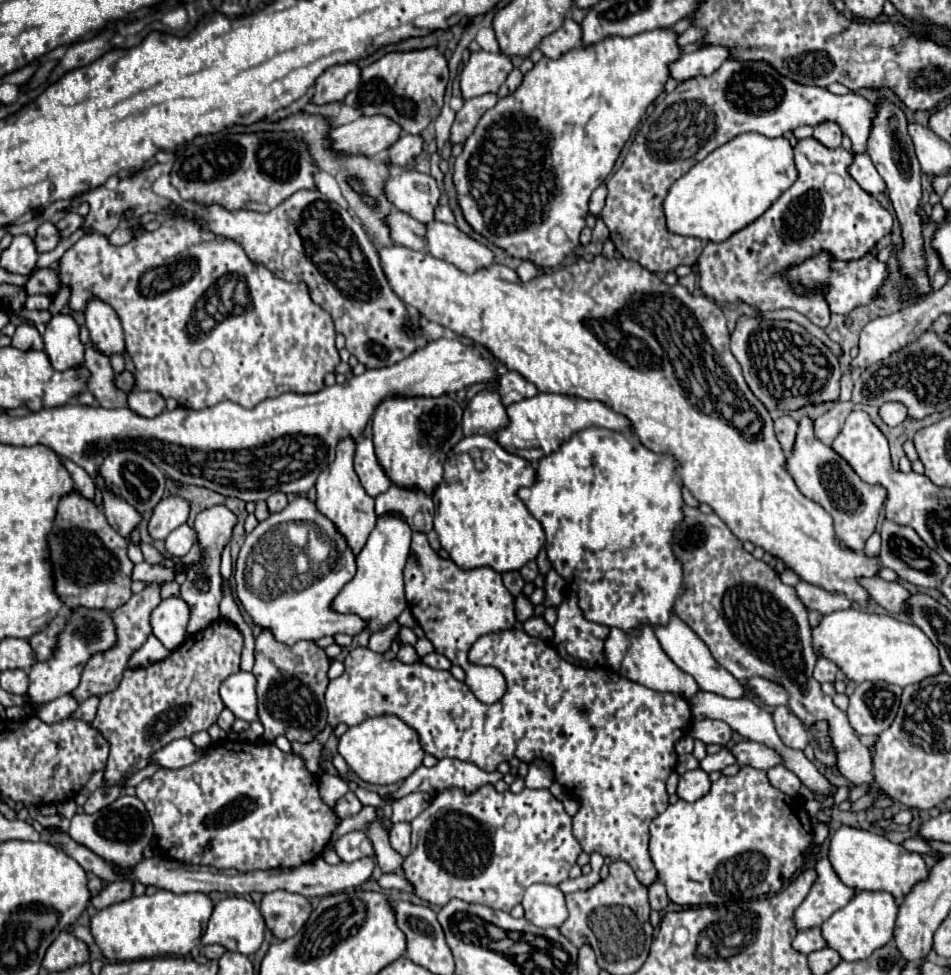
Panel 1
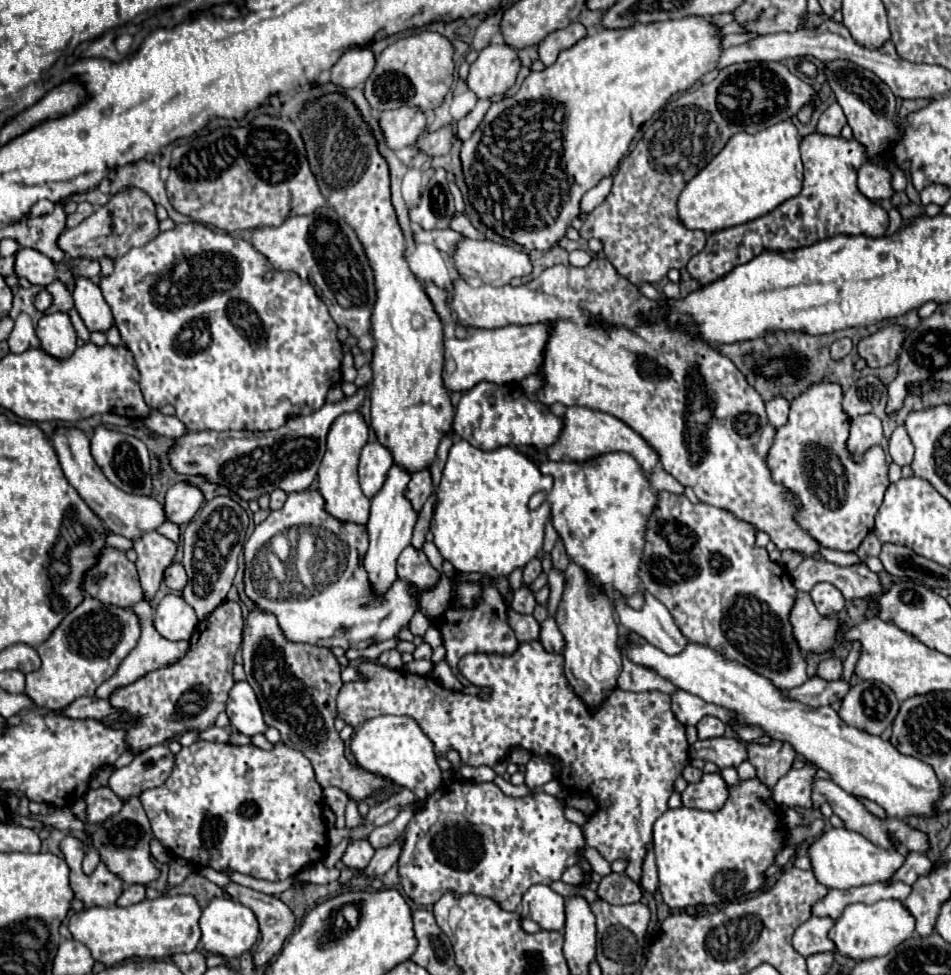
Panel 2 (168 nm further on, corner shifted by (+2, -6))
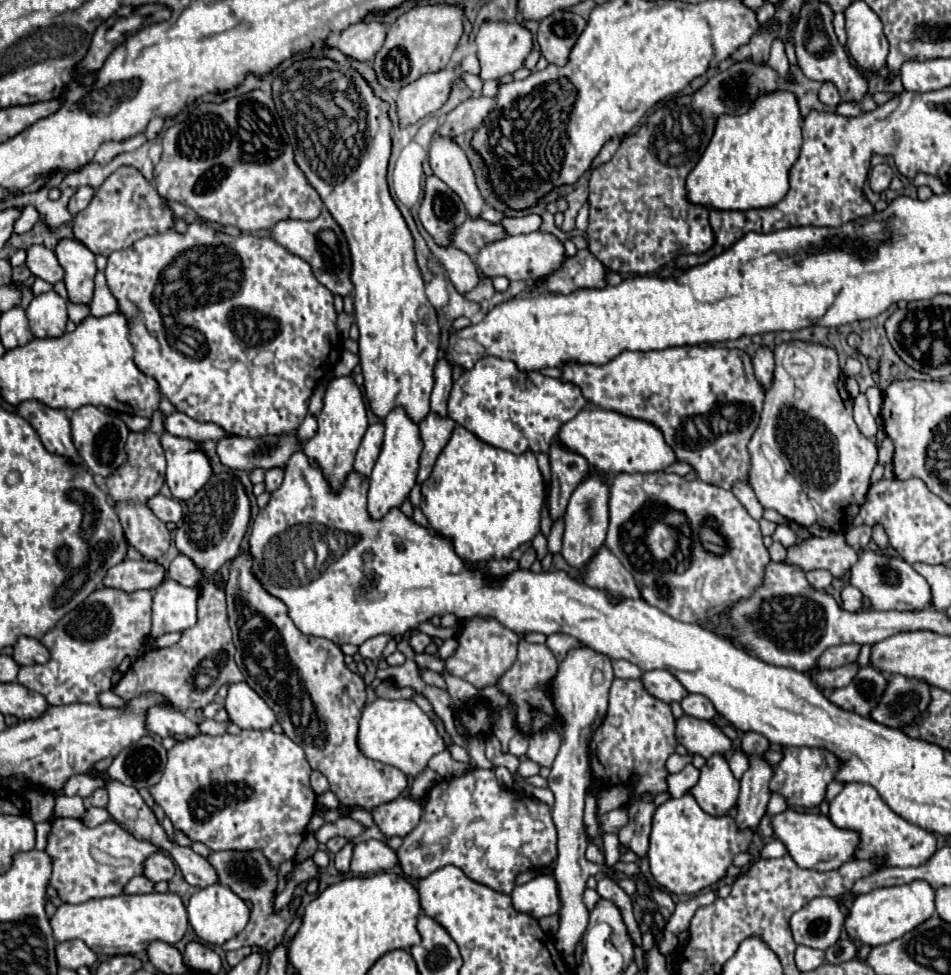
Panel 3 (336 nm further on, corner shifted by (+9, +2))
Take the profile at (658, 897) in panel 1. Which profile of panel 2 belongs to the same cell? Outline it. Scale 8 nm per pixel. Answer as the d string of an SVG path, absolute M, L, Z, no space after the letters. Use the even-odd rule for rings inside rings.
M649 846L649 854L643 862L643 878L641 878L641 888L649 894L655 894L659 890L659 882L657 882L657 868L655 868L655 856L653 850Z

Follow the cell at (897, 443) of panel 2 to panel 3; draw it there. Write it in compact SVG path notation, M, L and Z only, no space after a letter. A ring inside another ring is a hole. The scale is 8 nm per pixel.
M886 438L878 444L878 464L888 468L890 462L892 462L892 442Z

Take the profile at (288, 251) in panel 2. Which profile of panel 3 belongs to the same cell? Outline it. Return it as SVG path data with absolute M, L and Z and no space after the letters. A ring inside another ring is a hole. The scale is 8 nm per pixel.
M326 208L320 212L316 220L310 220L310 222L282 220L274 226L272 234L280 246L284 246L292 254L298 254L302 260L306 260L312 266L316 280L324 284L332 294L340 294L340 296L352 294L352 280L350 280L352 262L350 262L348 244L340 226L336 224L336 220L330 216Z

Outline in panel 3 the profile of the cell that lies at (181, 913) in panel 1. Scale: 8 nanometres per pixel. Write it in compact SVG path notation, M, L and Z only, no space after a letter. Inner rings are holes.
M120 894L112 898L92 898L82 904L62 904L50 918L56 942L82 940L100 956L126 956L146 950L154 940L176 944L188 930L188 914L178 894Z

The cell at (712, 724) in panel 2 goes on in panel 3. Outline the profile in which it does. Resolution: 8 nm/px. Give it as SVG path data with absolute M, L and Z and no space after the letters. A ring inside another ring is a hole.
M686 694L680 700L680 706L682 706L684 714L696 716L700 720L712 720L716 716L716 710L714 710L712 702L702 694Z

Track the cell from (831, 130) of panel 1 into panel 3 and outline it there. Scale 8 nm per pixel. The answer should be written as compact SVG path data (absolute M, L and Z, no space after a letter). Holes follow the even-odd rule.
M824 82L822 84L822 88L820 88L820 100L824 104L828 104L830 108L836 108L842 102L840 100L840 92L838 92L838 88L832 82Z

